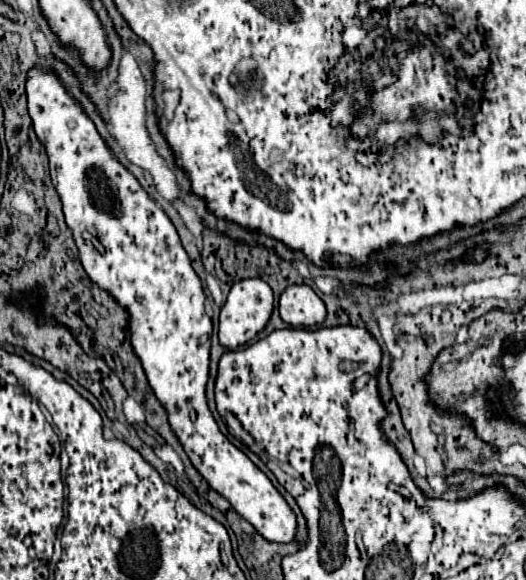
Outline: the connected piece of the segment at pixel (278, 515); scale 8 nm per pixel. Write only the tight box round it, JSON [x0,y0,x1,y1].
[26,67,296,543]

